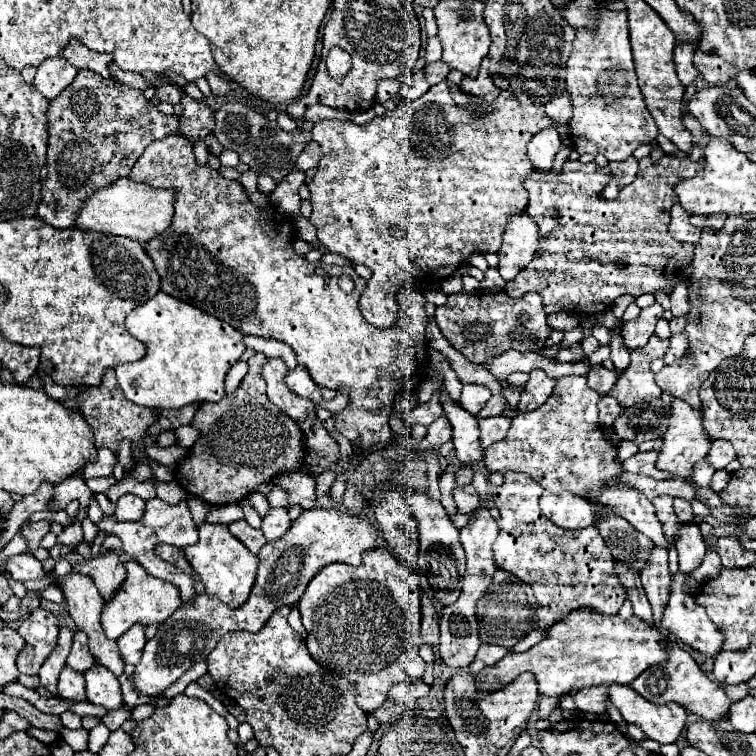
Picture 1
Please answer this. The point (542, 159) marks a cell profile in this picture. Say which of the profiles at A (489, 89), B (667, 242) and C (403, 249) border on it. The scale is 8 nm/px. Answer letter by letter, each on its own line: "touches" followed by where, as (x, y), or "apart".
A: apart
B: touches (542, 171)
C: touches (528, 144)

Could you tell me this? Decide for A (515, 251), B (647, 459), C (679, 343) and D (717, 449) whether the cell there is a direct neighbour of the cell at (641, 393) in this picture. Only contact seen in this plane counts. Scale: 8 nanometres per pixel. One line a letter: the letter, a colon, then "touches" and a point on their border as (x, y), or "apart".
A: apart
B: apart
C: touches (668, 349)
D: apart

